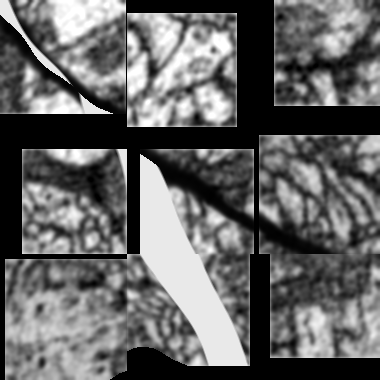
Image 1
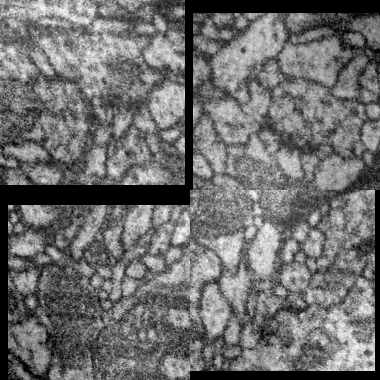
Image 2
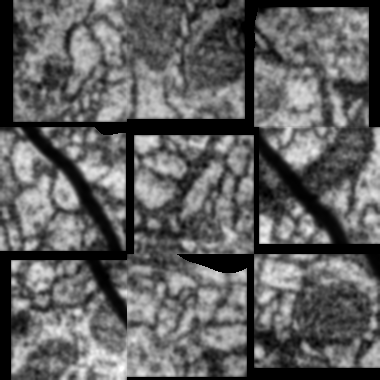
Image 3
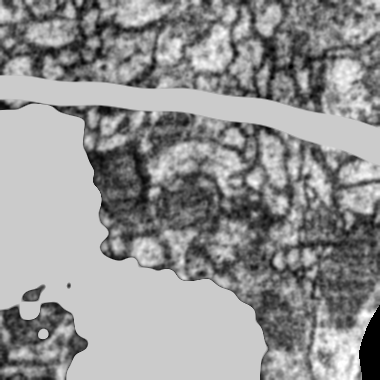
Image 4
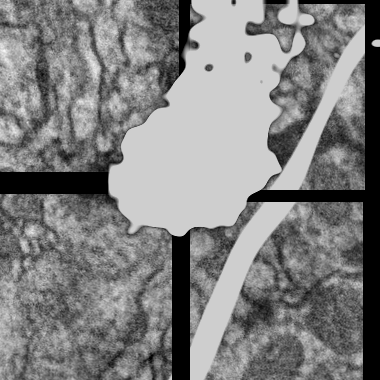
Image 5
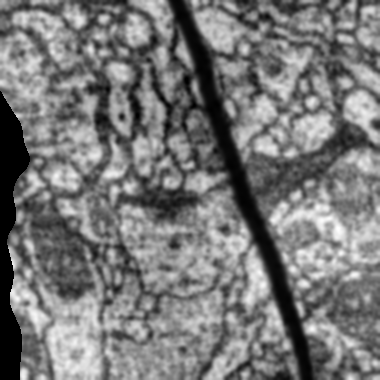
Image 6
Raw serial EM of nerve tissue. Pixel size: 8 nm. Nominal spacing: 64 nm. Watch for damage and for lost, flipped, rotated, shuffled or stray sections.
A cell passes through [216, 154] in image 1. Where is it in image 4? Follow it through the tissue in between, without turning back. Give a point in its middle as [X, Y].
[233, 138]

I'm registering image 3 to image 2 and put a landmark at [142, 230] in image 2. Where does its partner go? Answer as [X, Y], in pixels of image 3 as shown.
[249, 203]

